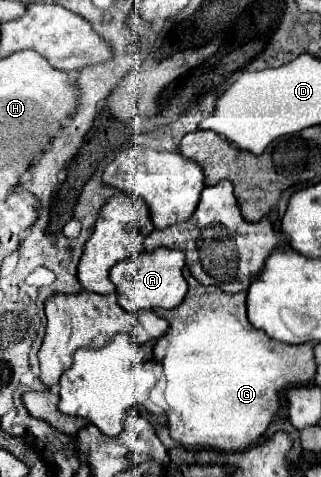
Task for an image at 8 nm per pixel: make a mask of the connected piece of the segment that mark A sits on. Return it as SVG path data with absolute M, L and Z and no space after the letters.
M156 248L152 252L142 250L140 254L134 254L110 270L110 280L116 286L118 292L118 304L126 308L128 312L136 310L152 310L152 308L174 308L178 306L188 290L188 284L182 276L184 268L184 252L172 250L172 248Z

